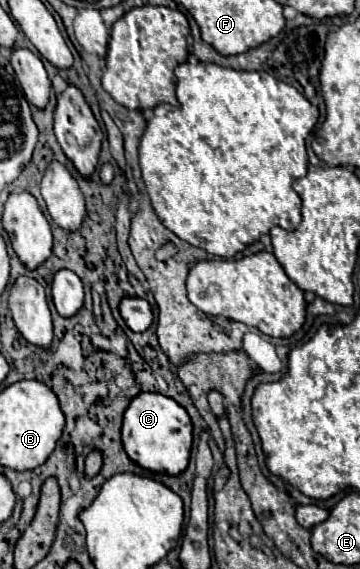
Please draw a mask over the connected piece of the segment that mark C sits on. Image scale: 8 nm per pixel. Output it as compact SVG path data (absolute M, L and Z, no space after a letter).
M161 393L137 395L125 411L123 447L133 463L151 473L179 475L187 469L193 441L193 425L187 411Z

